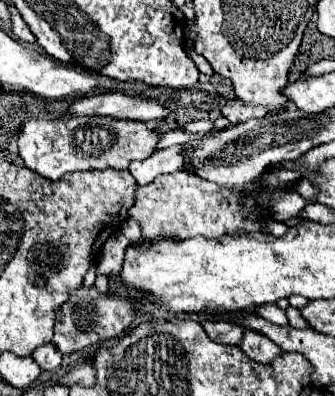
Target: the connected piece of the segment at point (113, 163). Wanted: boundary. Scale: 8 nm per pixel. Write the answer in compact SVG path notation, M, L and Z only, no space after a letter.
M74 116L68 120L30 120L18 138L18 150L26 168L48 180L58 180L74 170L126 170L132 160L148 158L156 150L158 138L160 136L146 122Z

